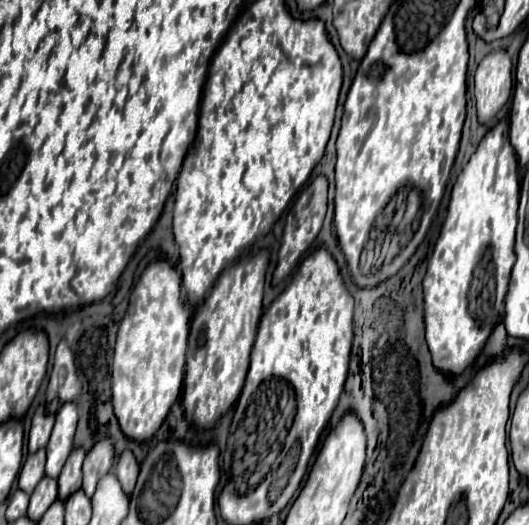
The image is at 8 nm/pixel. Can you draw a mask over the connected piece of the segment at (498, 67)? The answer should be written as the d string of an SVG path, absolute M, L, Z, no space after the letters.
M491 52L475 72L475 100L479 122L485 124L497 116L513 92L511 58L507 52Z

